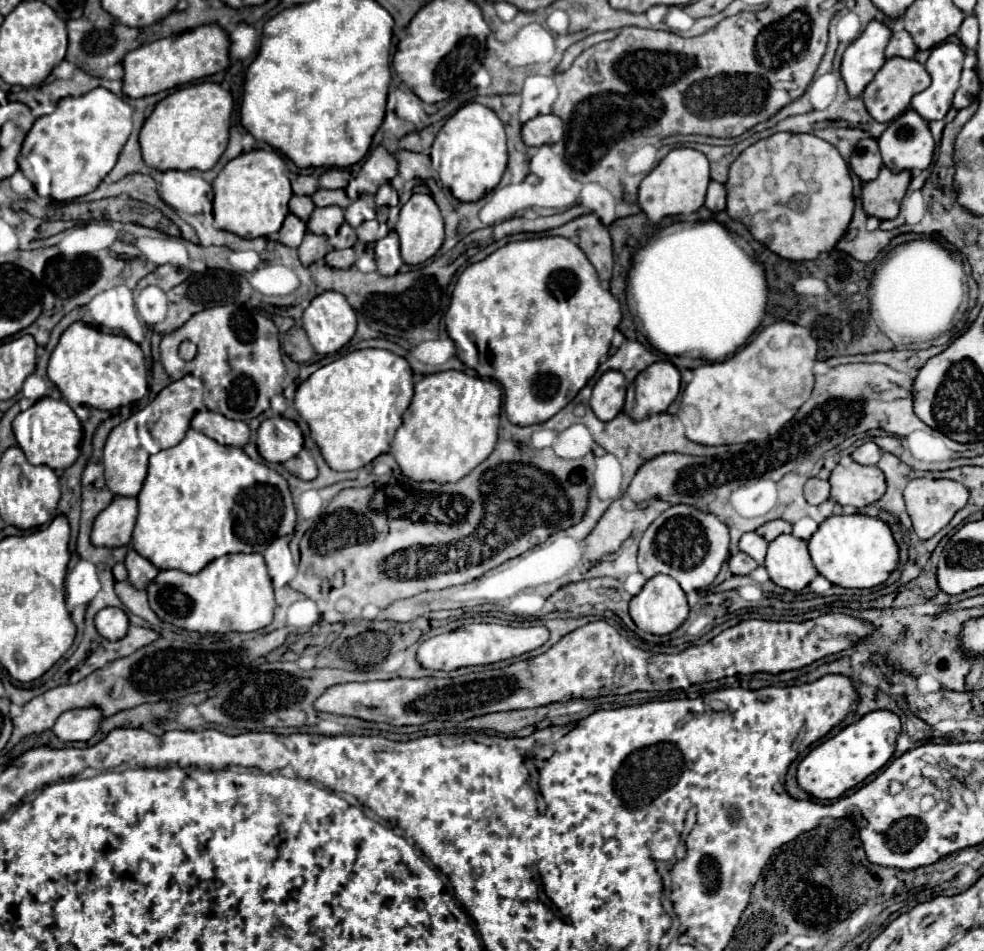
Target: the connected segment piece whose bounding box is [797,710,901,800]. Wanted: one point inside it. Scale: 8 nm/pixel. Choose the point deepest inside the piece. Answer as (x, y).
(837, 765)

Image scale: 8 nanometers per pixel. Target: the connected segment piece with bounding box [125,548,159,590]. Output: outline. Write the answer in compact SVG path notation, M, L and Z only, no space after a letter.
M129 548L129 552L127 552L125 566L129 570L127 580L139 590L147 588L147 582L151 582L151 578L155 578L155 574L159 574L159 568L155 568L147 558L137 554L133 548Z

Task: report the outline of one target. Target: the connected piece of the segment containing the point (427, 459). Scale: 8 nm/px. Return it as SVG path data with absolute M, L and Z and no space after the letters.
M447 370L425 376L415 384L415 396L407 412L403 414L403 426L395 434L389 454L397 460L401 472L415 482L439 482L455 484L477 468L497 444L499 412L502 408L501 388L491 380L467 376L459 370Z

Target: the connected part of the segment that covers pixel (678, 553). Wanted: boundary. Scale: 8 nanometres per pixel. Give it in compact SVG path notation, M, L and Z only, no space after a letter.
M675 504L667 508L657 520L651 522L639 542L639 572L645 578L653 578L655 574L667 574L679 582L683 592L709 588L727 558L727 526L715 514L703 512L687 504Z

